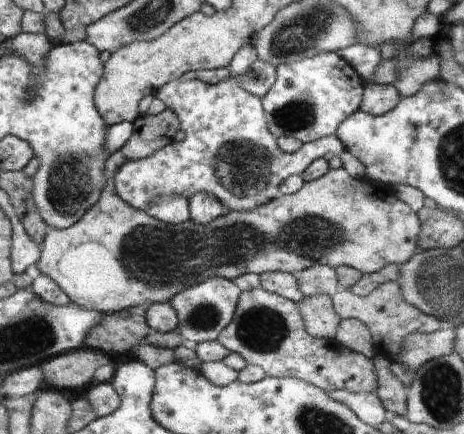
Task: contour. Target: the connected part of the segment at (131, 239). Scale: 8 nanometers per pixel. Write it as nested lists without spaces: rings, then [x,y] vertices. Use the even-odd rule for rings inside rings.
[[[168,108],[157,115],[144,114],[140,116],[138,122],[134,123],[134,125],[135,127],[133,128],[132,134],[124,143],[124,146],[105,160],[104,166],[106,168],[104,168],[103,172],[106,174],[106,185],[103,186],[102,196],[99,198],[98,204],[96,204],[94,208],[88,209],[87,214],[68,229],[54,229],[49,227],[46,231],[45,239],[41,244],[41,255],[36,263],[38,270],[40,270],[42,274],[49,276],[54,282],[57,282],[71,297],[73,304],[84,307],[85,309],[102,311],[106,314],[119,313],[124,309],[140,307],[145,302],[169,303],[172,297],[182,293],[184,289],[190,288],[198,283],[203,283],[212,277],[222,277],[233,281],[244,273],[256,273],[257,275],[261,275],[268,271],[284,271],[285,273],[297,276],[297,274],[301,273],[304,269],[310,269],[311,266],[314,265],[328,265],[336,269],[338,269],[340,265],[346,265],[359,270],[362,275],[372,274],[378,273],[380,269],[392,263],[402,266],[404,263],[410,261],[419,250],[417,243],[419,242],[422,230],[422,223],[419,221],[419,215],[410,209],[406,203],[393,196],[389,190],[384,190],[382,192],[382,190],[376,187],[368,189],[366,177],[352,178],[342,166],[334,169],[330,168],[324,175],[316,180],[305,181],[298,192],[276,197],[274,200],[260,205],[251,211],[229,211],[224,216],[216,220],[211,220],[209,223],[205,224],[197,223],[192,219],[182,224],[170,224],[156,220],[156,218],[152,218],[148,213],[131,207],[127,202],[124,202],[123,198],[119,197],[119,193],[114,189],[115,182],[113,181],[113,176],[120,165],[128,161],[139,161],[140,159],[151,157],[156,151],[170,144],[174,141],[174,135],[181,126],[177,114]]]

